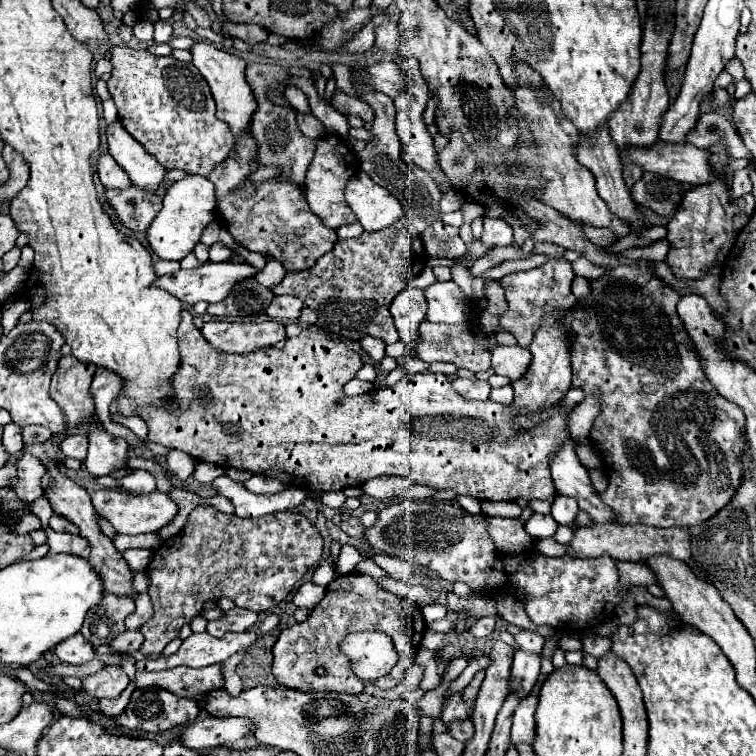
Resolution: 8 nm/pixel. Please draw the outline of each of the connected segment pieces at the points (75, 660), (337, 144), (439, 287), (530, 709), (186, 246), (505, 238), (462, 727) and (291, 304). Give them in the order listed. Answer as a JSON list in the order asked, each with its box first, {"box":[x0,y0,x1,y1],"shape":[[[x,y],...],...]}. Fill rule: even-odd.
[{"box":[55,632,95,664],"shape":[[[77,632],[71,638],[67,638],[67,640],[63,640],[63,642],[57,644],[55,656],[61,662],[67,662],[67,664],[85,664],[85,662],[89,662],[89,660],[95,658],[95,650],[85,640],[85,636],[81,632]]]},{"box":[305,134,359,230],"shape":[[[327,134],[327,136],[315,140],[315,144],[317,144],[317,152],[307,170],[305,198],[311,206],[311,212],[315,216],[319,216],[327,228],[337,230],[343,225],[358,221],[345,200],[344,189],[345,182],[359,170],[359,162],[357,162],[357,156],[347,148],[345,140],[339,136]]]},{"box":[425,282,469,324],"shape":[[[435,282],[425,288],[427,320],[437,324],[463,324],[467,322],[469,300],[463,290],[453,282]]]},{"box":[511,696,537,744],"shape":[[[525,696],[513,714],[511,744],[533,744],[535,742],[535,710],[537,696]]]},{"box":[147,174,217,260],"shape":[[[187,174],[185,178],[177,180],[167,188],[163,208],[147,230],[147,242],[151,250],[163,260],[181,260],[199,242],[203,228],[215,220],[215,210],[217,210],[215,184],[211,184],[209,178]]]},{"box":[481,218,513,248],"shape":[[[483,218],[483,236],[481,242],[485,248],[495,248],[495,246],[511,246],[513,244],[513,230],[511,226],[501,220],[501,218]]]},{"box":[449,718,475,742],"shape":[[[467,718],[467,720],[463,720],[463,722],[455,722],[455,724],[451,724],[451,726],[449,726],[449,732],[451,732],[457,740],[467,742],[467,740],[475,734],[475,728],[473,728],[471,720]]]},{"box":[265,296,303,320],"shape":[[[275,296],[269,304],[269,308],[265,310],[265,314],[269,318],[275,318],[275,320],[295,320],[299,318],[299,312],[301,312],[301,306],[303,302],[299,298],[293,298],[293,296]]]}]

